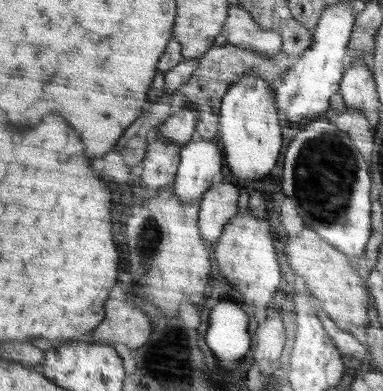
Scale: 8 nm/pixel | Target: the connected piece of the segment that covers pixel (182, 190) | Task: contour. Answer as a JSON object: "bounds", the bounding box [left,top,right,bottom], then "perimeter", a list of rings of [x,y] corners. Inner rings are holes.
{"bounds":[174,137,223,204],"perimeter":[[[196,137],[182,145],[174,191],[183,204],[199,202],[222,170],[223,151],[218,140]]]}

